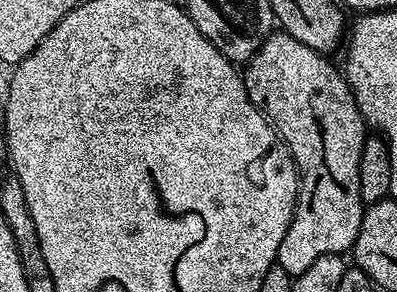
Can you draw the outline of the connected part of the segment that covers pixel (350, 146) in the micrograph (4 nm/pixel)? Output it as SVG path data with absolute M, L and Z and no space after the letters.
M277 29L265 38L243 71L251 101L273 124L276 134L285 138L293 154L290 155L292 162L296 163L299 172L297 208L293 210L293 220L277 254L277 264L292 276L303 273L303 269L319 257L344 256L353 246L365 212L359 193L359 157L367 138L367 124L344 74L338 68L336 71L325 59L328 58L322 52L303 45L303 41L295 41L295 37Z

